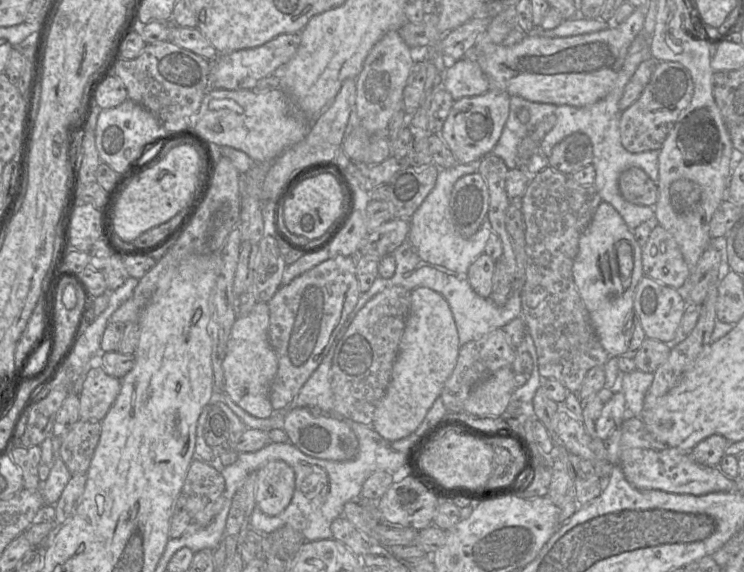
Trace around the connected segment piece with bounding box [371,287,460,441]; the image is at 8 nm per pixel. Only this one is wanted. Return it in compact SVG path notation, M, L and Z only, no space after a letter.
M430 288L411 290L410 314L391 380L375 408L372 428L389 441L402 439L414 432L440 397L445 382L455 368L459 348L459 335L447 300Z

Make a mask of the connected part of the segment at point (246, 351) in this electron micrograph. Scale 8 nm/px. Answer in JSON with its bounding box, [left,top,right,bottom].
[222,302,278,418]

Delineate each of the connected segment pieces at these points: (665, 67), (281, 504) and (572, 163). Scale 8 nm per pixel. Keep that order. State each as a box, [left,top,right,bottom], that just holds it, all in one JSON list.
[[619,61,694,153],[255,461,295,514],[548,133,593,175]]

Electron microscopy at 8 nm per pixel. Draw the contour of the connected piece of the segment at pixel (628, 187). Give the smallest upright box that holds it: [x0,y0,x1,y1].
[618,167,658,207]

